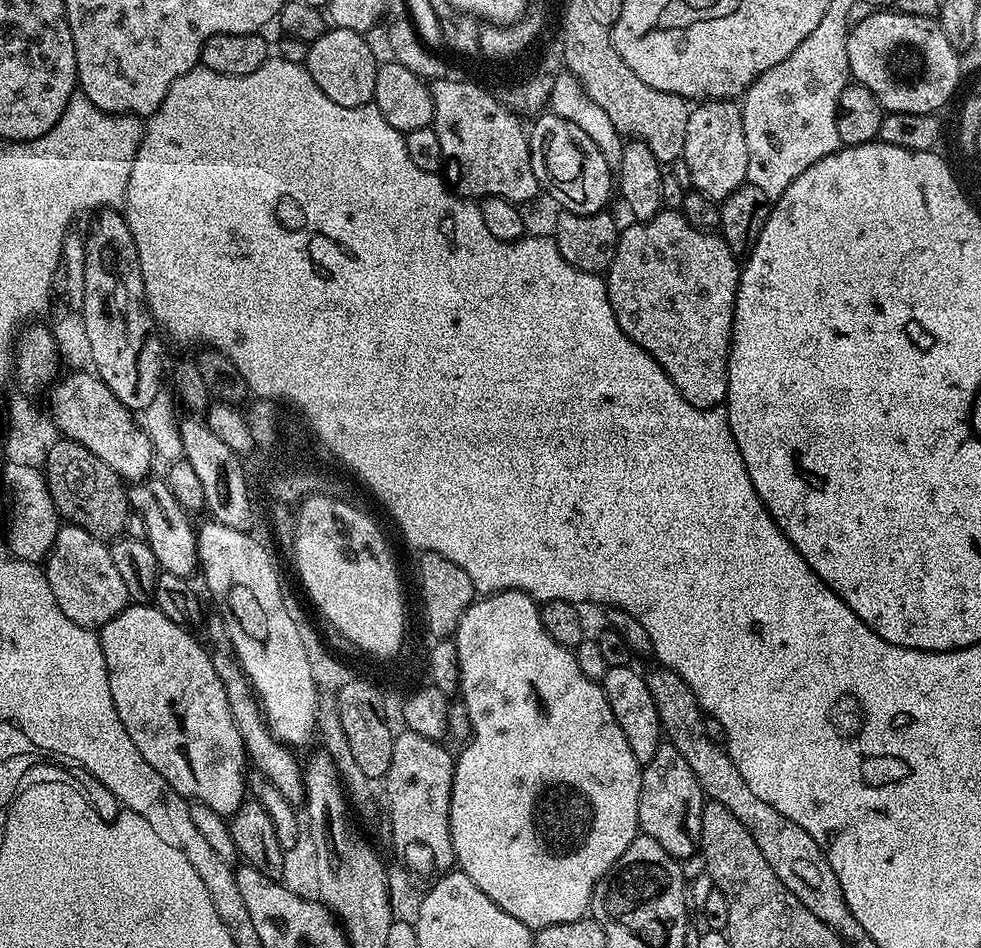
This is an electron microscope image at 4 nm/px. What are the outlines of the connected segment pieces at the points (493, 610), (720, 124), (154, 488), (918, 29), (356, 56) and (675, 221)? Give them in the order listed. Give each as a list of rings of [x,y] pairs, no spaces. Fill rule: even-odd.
[[[493,592],[483,598],[473,600],[472,605],[462,614],[454,633],[458,650],[458,666],[460,667],[459,695],[469,710],[472,723],[472,736],[460,748],[460,756],[455,757],[452,774],[452,797],[450,798],[450,838],[452,854],[459,871],[465,872],[506,914],[518,918],[530,929],[539,930],[546,926],[554,926],[562,922],[574,922],[585,919],[592,903],[592,891],[598,881],[607,874],[622,858],[626,846],[634,842],[640,827],[638,818],[638,798],[640,797],[640,774],[642,765],[634,758],[634,750],[630,750],[630,742],[626,742],[626,734],[622,734],[622,726],[618,726],[618,718],[614,718],[614,710],[610,710],[610,702],[606,698],[603,687],[597,681],[586,678],[582,674],[582,666],[578,666],[576,653],[571,648],[562,646],[546,634],[546,626],[542,626],[540,604],[525,592]]]
[[[735,99],[705,100],[689,111],[682,164],[688,167],[693,186],[713,202],[724,200],[744,185],[748,178],[748,151],[744,113]]]
[[[145,478],[128,488],[129,505],[142,516],[142,522],[145,523],[144,540],[153,551],[159,571],[185,578],[191,577],[191,572],[195,573],[200,563],[200,555],[196,549],[197,529],[194,524],[192,528],[191,522],[188,521],[189,513],[179,504],[178,498],[171,492],[167,483],[163,479],[152,479]]]
[[[876,10],[871,14],[864,14],[860,21],[851,25],[848,34],[848,70],[851,79],[855,83],[866,86],[866,90],[870,90],[870,94],[874,94],[874,98],[878,98],[881,108],[885,113],[901,112],[902,114],[926,114],[927,112],[936,114],[941,110],[940,107],[951,98],[956,92],[956,87],[960,84],[960,56],[961,53],[947,40],[946,34],[941,30],[939,23],[931,16],[911,16],[910,14],[902,14],[895,10]]]
[[[332,26],[309,43],[306,67],[310,78],[314,78],[314,82],[318,82],[318,90],[322,90],[330,102],[338,102],[338,106],[360,108],[363,104],[373,103],[378,59],[364,40],[367,39],[361,33]]]
[[[661,210],[658,215],[654,218],[650,218],[649,220],[645,220],[643,222],[632,222],[629,223],[629,228],[626,227],[620,233],[620,241],[616,243],[616,253],[614,254],[614,258],[612,259],[612,265],[608,267],[606,273],[606,283],[608,286],[608,297],[610,298],[610,306],[614,310],[614,318],[618,318],[618,326],[622,326],[622,330],[624,333],[631,338],[631,340],[637,344],[638,346],[642,346],[642,350],[646,350],[651,354],[653,358],[657,360],[658,363],[662,366],[662,370],[667,376],[670,378],[670,382],[674,382],[674,386],[679,390],[682,394],[682,398],[686,398],[686,402],[690,402],[696,408],[715,408],[717,406],[723,405],[725,401],[728,399],[728,350],[732,346],[732,319],[734,318],[734,314],[736,313],[736,291],[738,290],[738,286],[740,285],[740,269],[741,265],[738,263],[737,253],[732,252],[730,250],[730,246],[725,242],[723,236],[719,234],[713,234],[711,236],[708,232],[703,232],[700,228],[695,228],[694,225],[691,224],[690,221],[684,217],[685,213],[683,211],[671,211],[671,210]]]

